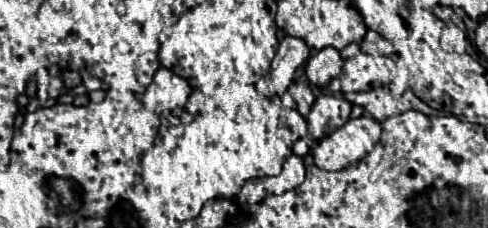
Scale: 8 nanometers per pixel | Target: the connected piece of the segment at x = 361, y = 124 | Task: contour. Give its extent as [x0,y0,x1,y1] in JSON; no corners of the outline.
[312,116,382,172]

